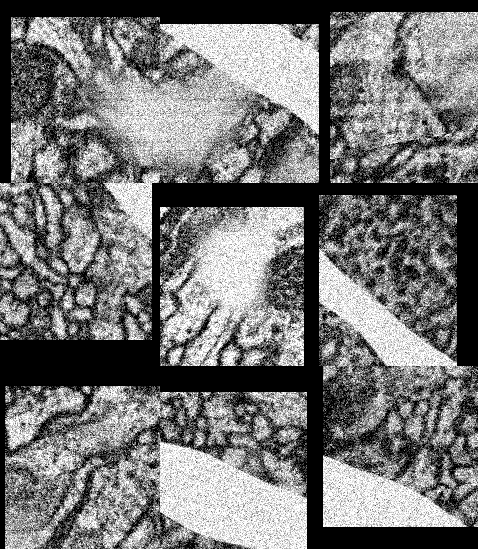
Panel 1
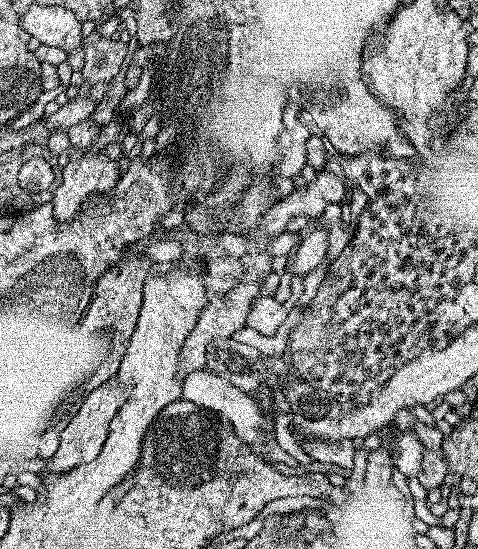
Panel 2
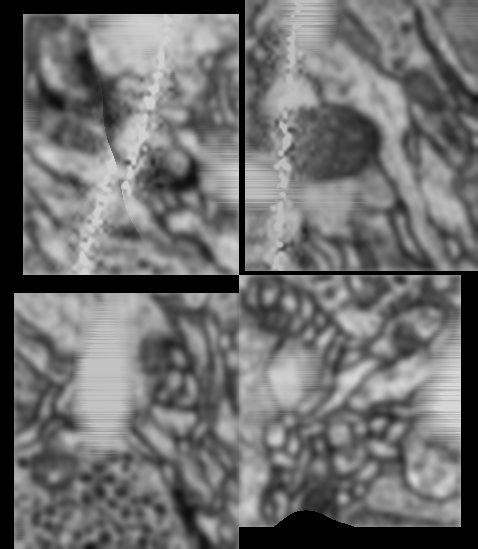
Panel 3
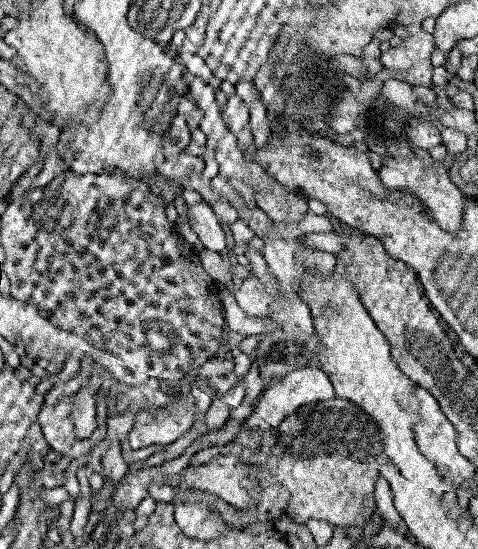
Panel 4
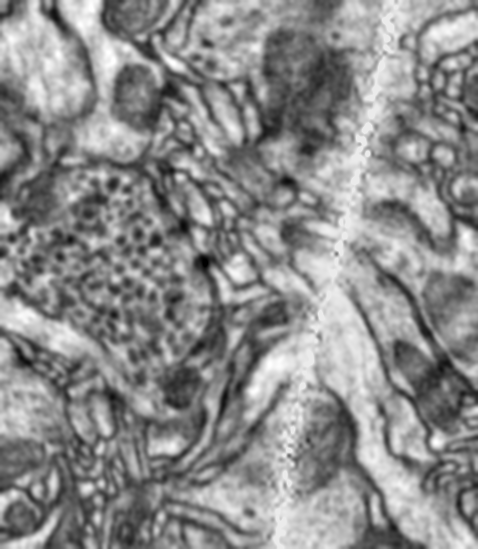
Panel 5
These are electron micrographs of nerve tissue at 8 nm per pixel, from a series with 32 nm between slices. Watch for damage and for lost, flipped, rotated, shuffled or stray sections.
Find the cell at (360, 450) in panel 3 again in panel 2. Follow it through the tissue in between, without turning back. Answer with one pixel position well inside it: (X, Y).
(199, 483)

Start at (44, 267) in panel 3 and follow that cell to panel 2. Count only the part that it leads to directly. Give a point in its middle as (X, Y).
(270, 314)

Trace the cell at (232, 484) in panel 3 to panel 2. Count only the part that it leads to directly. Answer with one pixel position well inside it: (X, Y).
(285, 244)

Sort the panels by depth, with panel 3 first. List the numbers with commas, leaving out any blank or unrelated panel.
3, 1, 4, 5, 2

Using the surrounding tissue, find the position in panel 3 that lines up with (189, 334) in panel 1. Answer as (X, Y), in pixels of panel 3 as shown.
(441, 222)

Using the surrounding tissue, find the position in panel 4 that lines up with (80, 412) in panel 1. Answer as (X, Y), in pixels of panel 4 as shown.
(384, 190)

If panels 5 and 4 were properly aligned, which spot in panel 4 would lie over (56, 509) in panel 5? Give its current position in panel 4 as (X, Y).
(13, 524)

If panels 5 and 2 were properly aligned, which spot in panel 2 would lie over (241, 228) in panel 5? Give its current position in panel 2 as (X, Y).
(262, 268)

